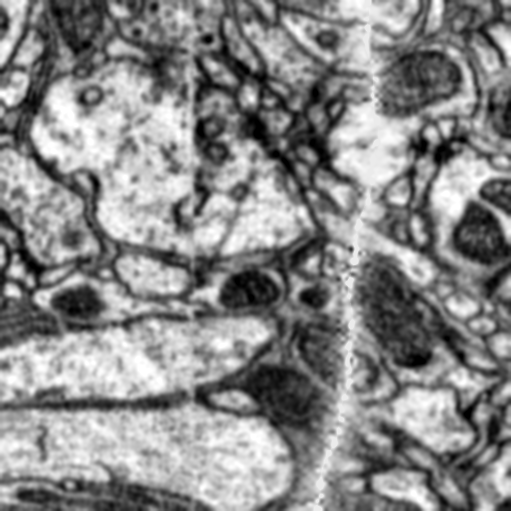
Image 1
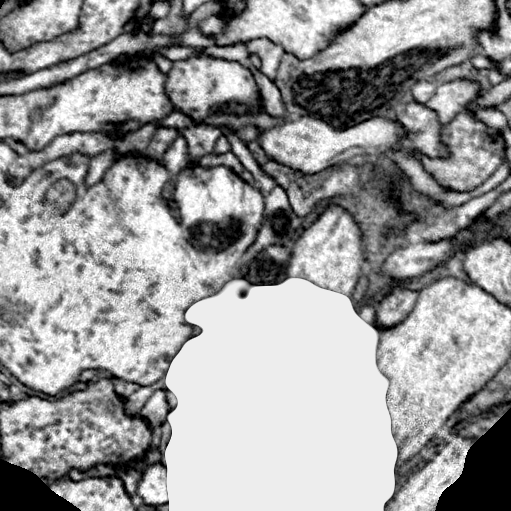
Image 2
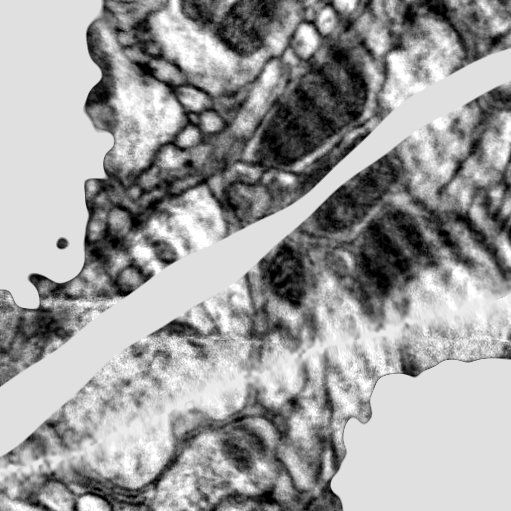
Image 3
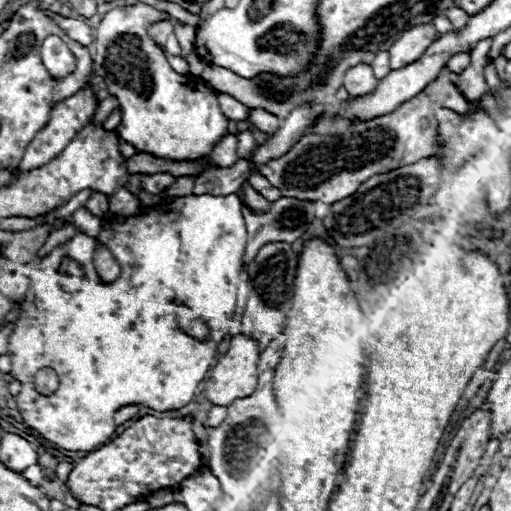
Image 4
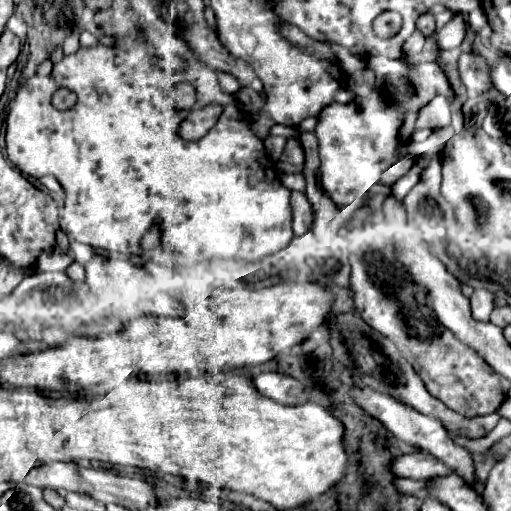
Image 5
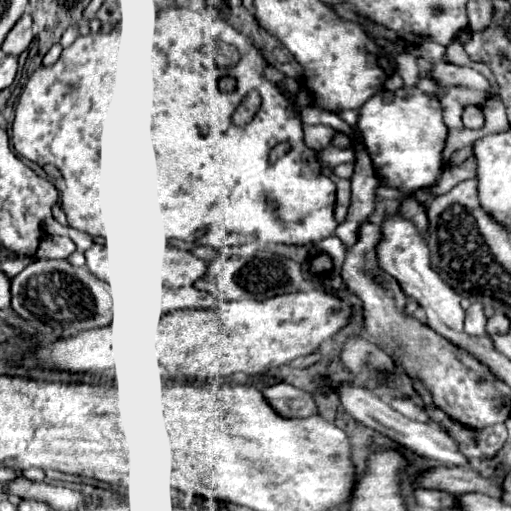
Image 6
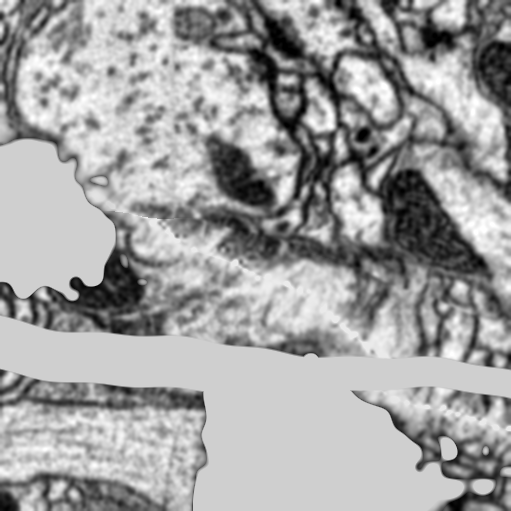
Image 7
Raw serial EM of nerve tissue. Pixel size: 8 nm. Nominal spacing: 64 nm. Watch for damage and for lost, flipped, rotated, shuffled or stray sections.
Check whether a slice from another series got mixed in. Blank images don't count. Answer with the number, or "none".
none

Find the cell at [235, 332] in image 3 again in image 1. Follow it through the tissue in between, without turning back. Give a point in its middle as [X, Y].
[142, 142]

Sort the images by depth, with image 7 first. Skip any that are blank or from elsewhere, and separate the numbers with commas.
7, 2, 6, 5, 4, 1, 3

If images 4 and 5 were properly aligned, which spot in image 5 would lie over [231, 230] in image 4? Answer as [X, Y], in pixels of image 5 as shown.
[259, 240]

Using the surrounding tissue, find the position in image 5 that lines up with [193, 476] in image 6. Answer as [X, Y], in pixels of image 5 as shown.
[197, 465]

